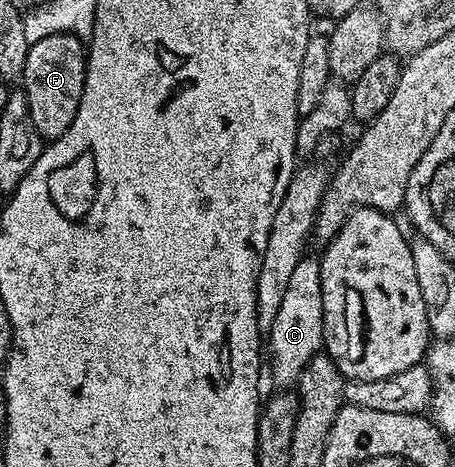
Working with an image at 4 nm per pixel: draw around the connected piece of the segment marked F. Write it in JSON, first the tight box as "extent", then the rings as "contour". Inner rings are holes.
{"extent":[20,34,86,140],"contour":[[[72,34],[46,36],[44,40],[30,43],[28,60],[24,60],[24,72],[20,88],[26,93],[28,112],[34,131],[44,140],[64,136],[76,120],[76,108],[80,108],[80,96],[86,83],[86,54],[84,46]]]}

